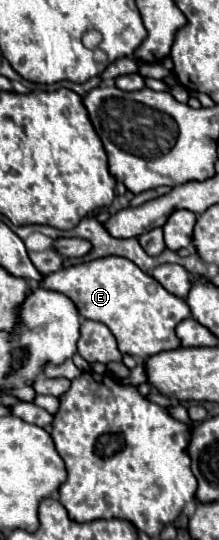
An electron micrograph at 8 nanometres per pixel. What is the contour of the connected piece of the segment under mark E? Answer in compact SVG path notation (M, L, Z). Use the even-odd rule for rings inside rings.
M104 256L70 268L60 268L44 276L38 284L40 288L66 294L78 308L80 316L106 324L118 340L118 350L138 360L146 360L164 350L176 350L180 340L174 328L190 316L186 300L164 290L160 282L122 256Z

